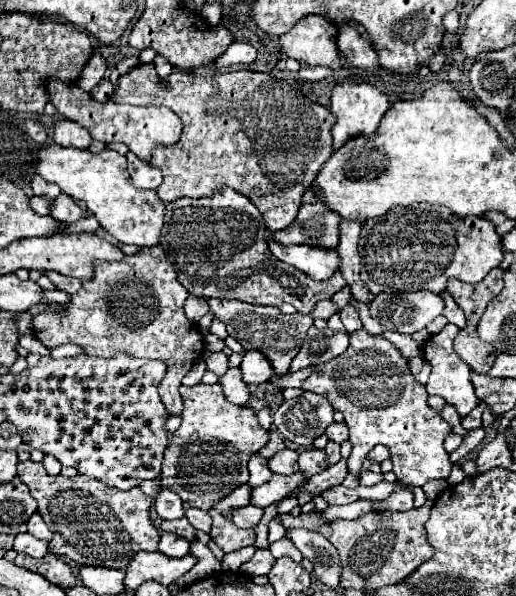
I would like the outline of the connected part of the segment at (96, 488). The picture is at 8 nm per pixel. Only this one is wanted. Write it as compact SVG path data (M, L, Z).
M26 460L18 464L18 478L30 488L34 500L38 502L38 514L52 530L54 538L48 544L48 552L54 556L66 556L80 566L106 566L124 570L132 556L140 550L156 550L158 548L158 530L150 520L152 500L140 490L132 488L130 492L122 492L118 488L106 488L98 480L90 480L90 476L48 476L42 462Z

